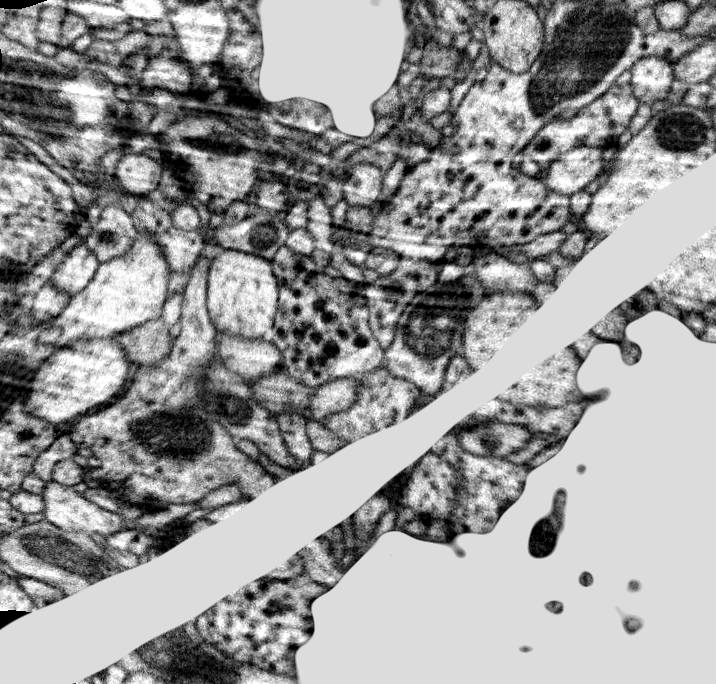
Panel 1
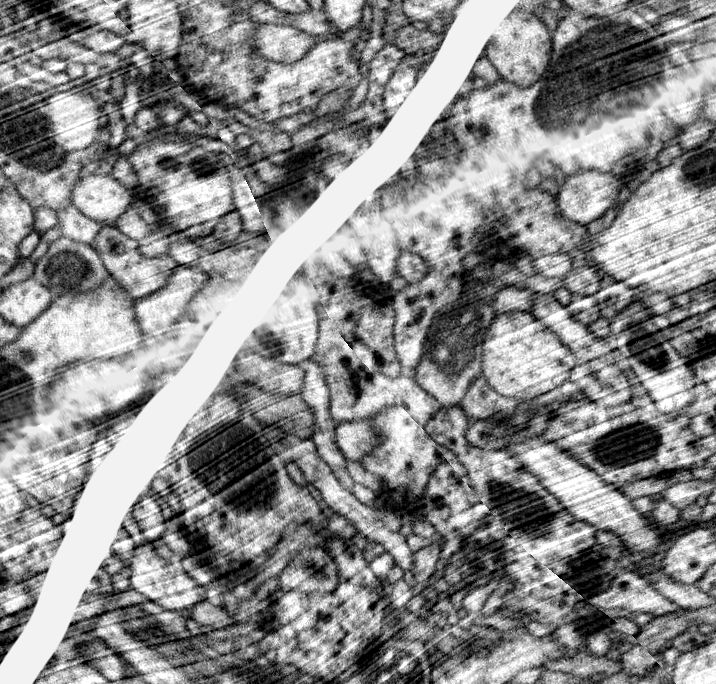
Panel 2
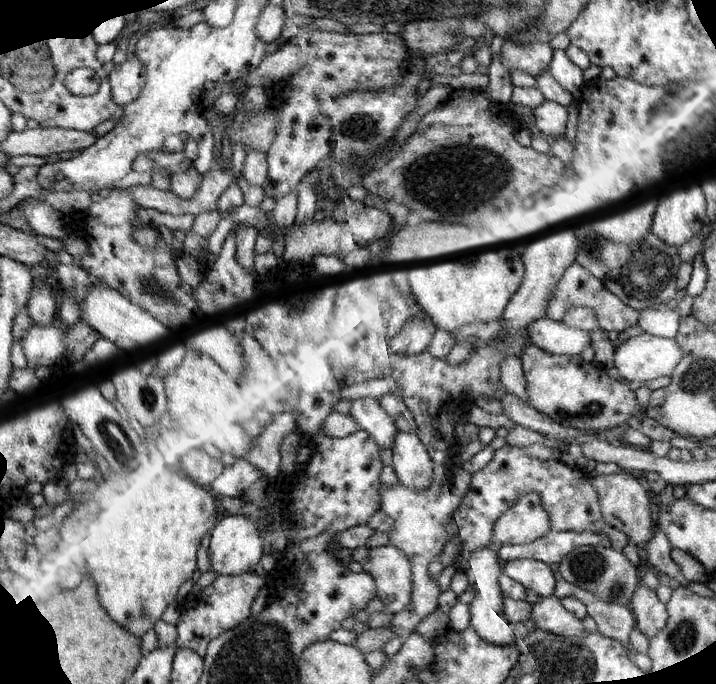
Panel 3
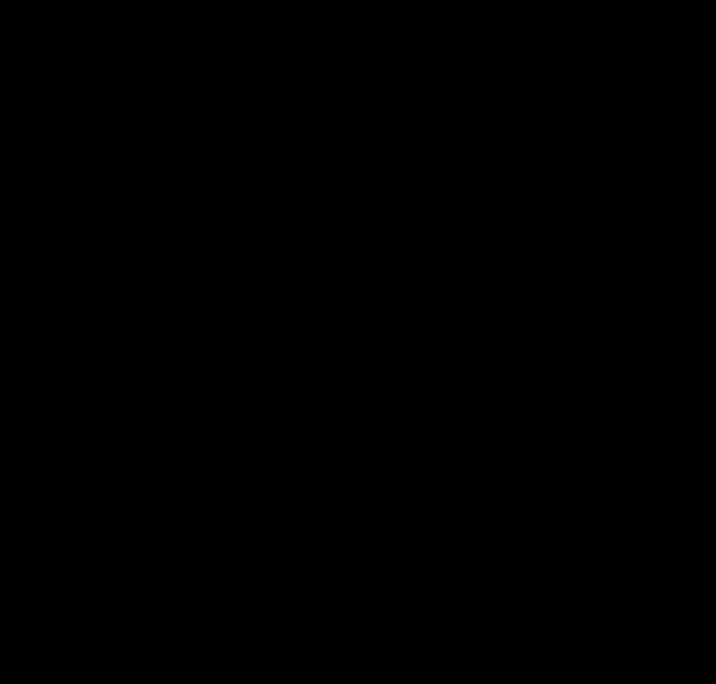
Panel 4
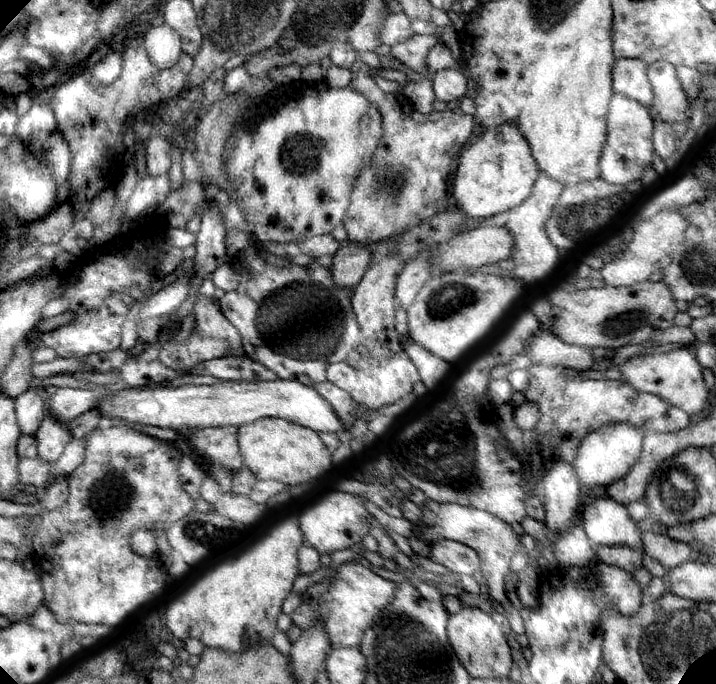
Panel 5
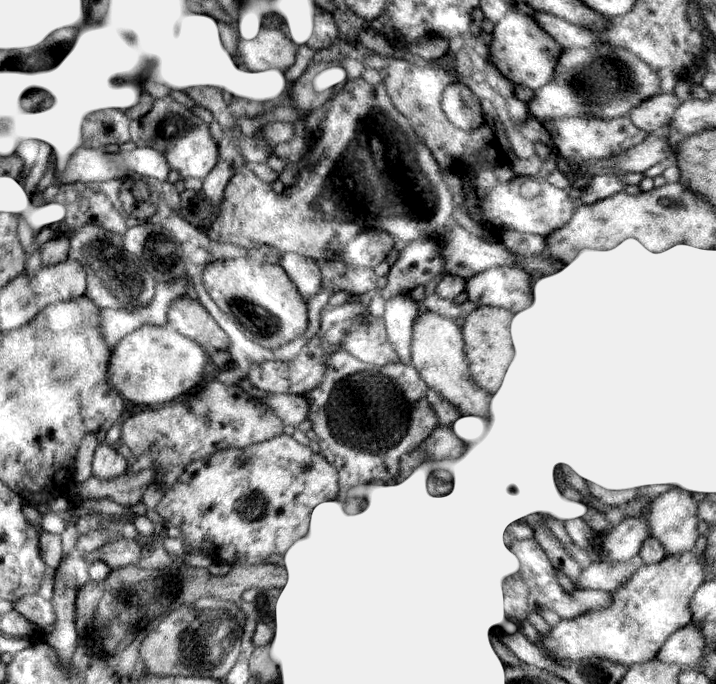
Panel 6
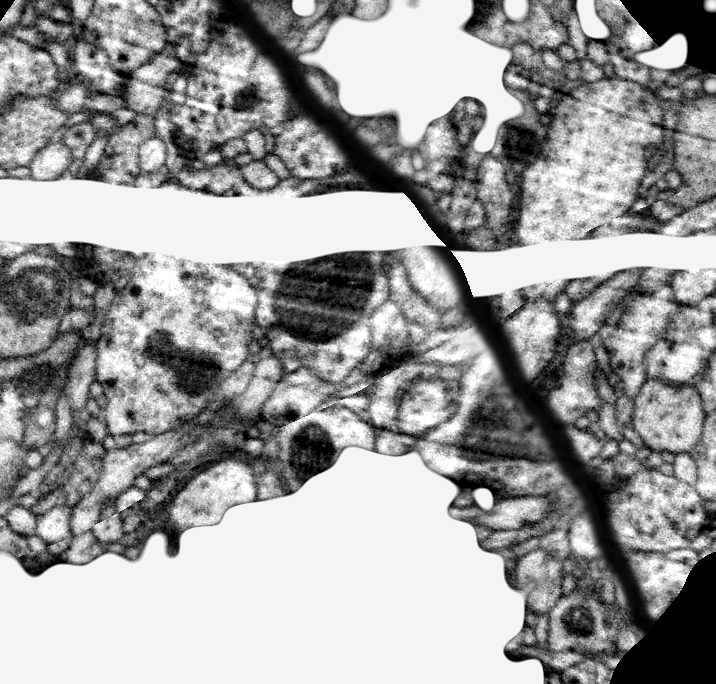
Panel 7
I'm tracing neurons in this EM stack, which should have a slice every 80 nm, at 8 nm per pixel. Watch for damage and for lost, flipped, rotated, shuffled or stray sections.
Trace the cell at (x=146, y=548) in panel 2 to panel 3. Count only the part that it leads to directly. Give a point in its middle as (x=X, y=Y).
(x=534, y=58)

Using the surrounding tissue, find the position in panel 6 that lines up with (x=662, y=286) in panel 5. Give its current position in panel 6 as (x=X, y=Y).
(x=138, y=135)

